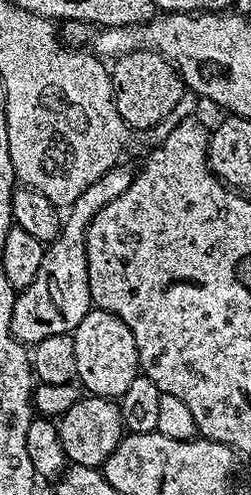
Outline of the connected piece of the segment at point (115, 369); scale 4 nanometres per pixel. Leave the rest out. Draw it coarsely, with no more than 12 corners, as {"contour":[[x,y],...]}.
{"contour":[[92,308],[73,336],[77,381],[117,399],[140,376],[133,331]]}

